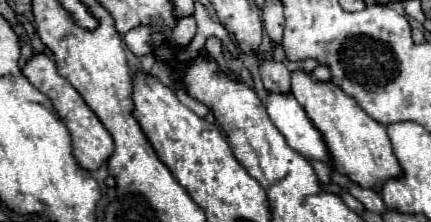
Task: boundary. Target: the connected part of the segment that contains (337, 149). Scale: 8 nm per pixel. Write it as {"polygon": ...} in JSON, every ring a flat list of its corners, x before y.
{"polygon":[[302,71,292,73,292,93,296,101,302,101,306,113,310,113,310,121,322,129,322,137,326,137,326,149,330,149,330,157,334,157,334,165,330,165,330,169,346,175,352,183,376,193,382,191,382,185,386,185,390,177,402,177,402,167,394,157,386,127,368,117,352,97,342,93,330,81,312,81,310,75]]}

